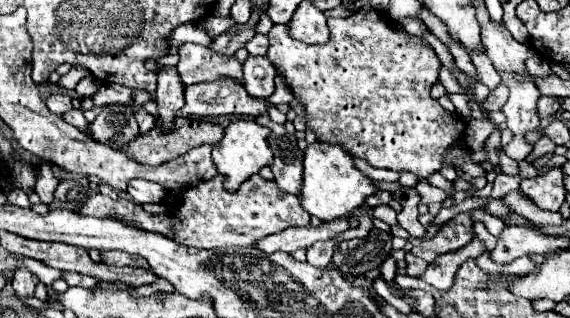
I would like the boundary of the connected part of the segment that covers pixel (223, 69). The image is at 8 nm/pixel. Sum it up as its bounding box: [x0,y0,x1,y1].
[176,43,242,85]

